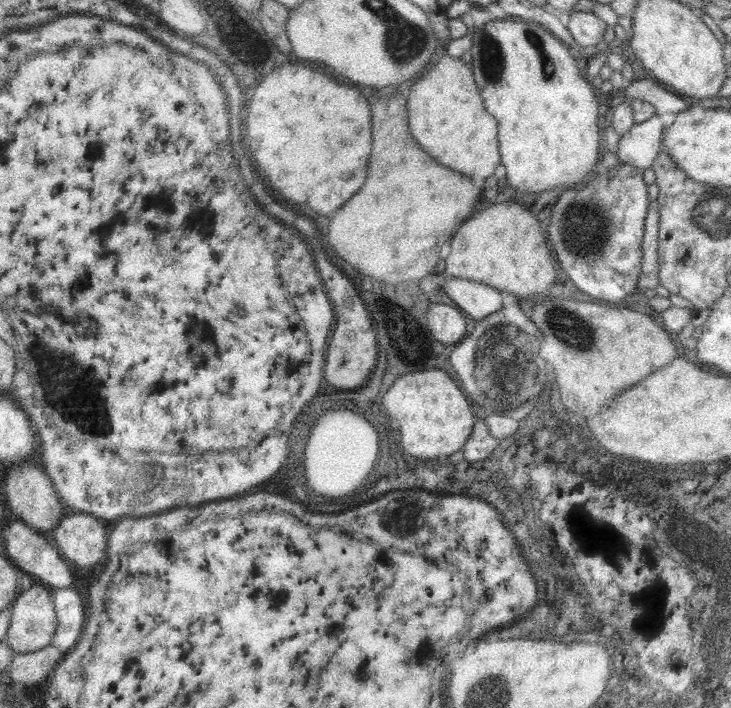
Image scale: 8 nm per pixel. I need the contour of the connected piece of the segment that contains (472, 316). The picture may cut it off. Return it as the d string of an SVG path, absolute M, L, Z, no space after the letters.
M446 278L444 292L450 303L457 306L468 320L482 320L502 309L502 294L492 287L464 278Z

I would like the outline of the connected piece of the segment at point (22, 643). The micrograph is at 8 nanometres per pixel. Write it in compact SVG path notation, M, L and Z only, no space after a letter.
M34 582L28 590L20 590L10 609L10 627L4 642L15 653L34 652L51 644L57 627L57 618L53 596L47 586Z

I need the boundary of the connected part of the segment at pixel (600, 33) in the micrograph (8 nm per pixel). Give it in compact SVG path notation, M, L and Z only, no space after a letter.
M572 11L569 18L567 29L582 48L596 46L603 40L608 25L598 15L594 15L594 12Z

